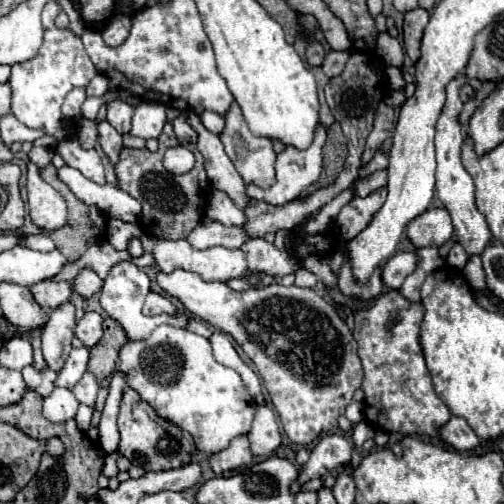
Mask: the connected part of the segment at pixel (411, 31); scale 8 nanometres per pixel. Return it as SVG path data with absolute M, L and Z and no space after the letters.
M414 8L404 14L404 48L412 62L418 62L420 58L420 42L422 32L428 24L428 12L424 8Z

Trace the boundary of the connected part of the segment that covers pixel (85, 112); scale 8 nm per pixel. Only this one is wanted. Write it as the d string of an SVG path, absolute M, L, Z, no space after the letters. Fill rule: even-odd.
M90 96L86 98L84 106L82 106L82 116L88 118L88 120L96 120L96 114L98 114L98 108L108 100L108 96Z

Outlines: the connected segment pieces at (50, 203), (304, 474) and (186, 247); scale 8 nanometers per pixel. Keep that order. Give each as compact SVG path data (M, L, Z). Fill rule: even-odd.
M18 152L16 158L26 162L26 190L28 190L28 214L30 220L48 232L58 230L66 224L66 200L50 184L40 178L38 168L30 162L24 152Z
M338 434L322 436L310 454L310 460L302 464L296 482L290 486L290 492L298 494L302 486L312 478L324 478L326 474L334 472L338 466L348 464L350 456L352 456L350 440Z
M144 234L140 240L142 240L144 250L152 252L156 256L158 268L166 274L174 272L176 268L182 268L182 270L200 274L202 280L206 280L206 282L228 282L232 278L242 278L246 274L246 262L244 262L244 254L240 254L240 250L228 250L222 246L194 250L186 240L160 240L160 238L148 236L148 234Z

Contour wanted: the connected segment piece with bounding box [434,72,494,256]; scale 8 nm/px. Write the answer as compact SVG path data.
M460 72L452 82L448 82L446 86L446 104L442 108L442 114L436 122L436 192L438 198L444 202L446 210L452 216L454 222L454 232L458 242L464 246L464 250L472 256L472 254L482 254L492 242L492 232L486 224L486 218L478 212L476 204L474 204L474 182L470 178L470 174L464 170L462 162L460 162L460 154L462 154L462 144L464 144L464 126L458 122L458 114L462 112L462 100L460 100L460 90L462 86L468 82L466 74Z

